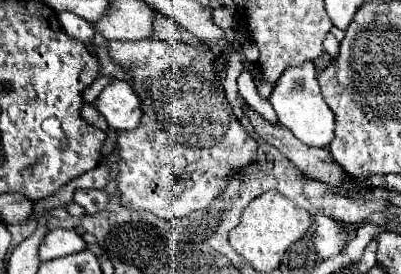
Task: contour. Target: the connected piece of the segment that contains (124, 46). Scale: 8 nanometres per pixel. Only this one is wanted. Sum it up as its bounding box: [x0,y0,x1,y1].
[109,41,257,219]

